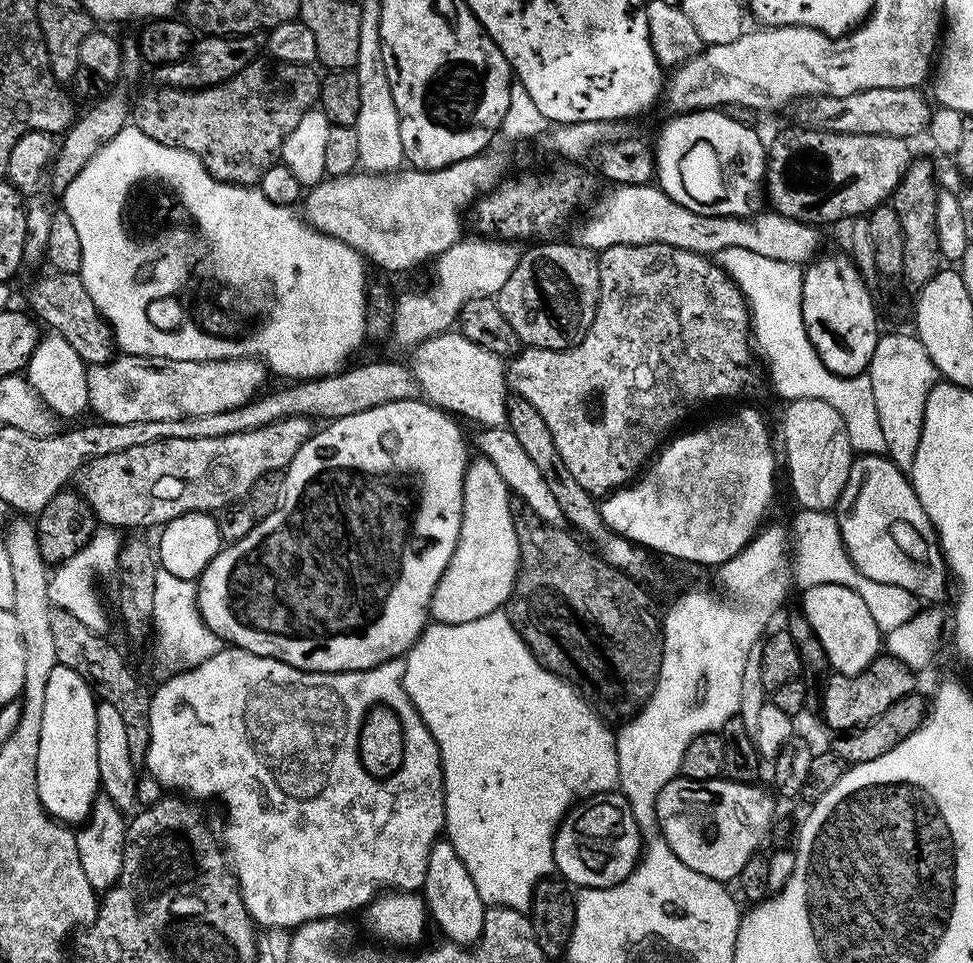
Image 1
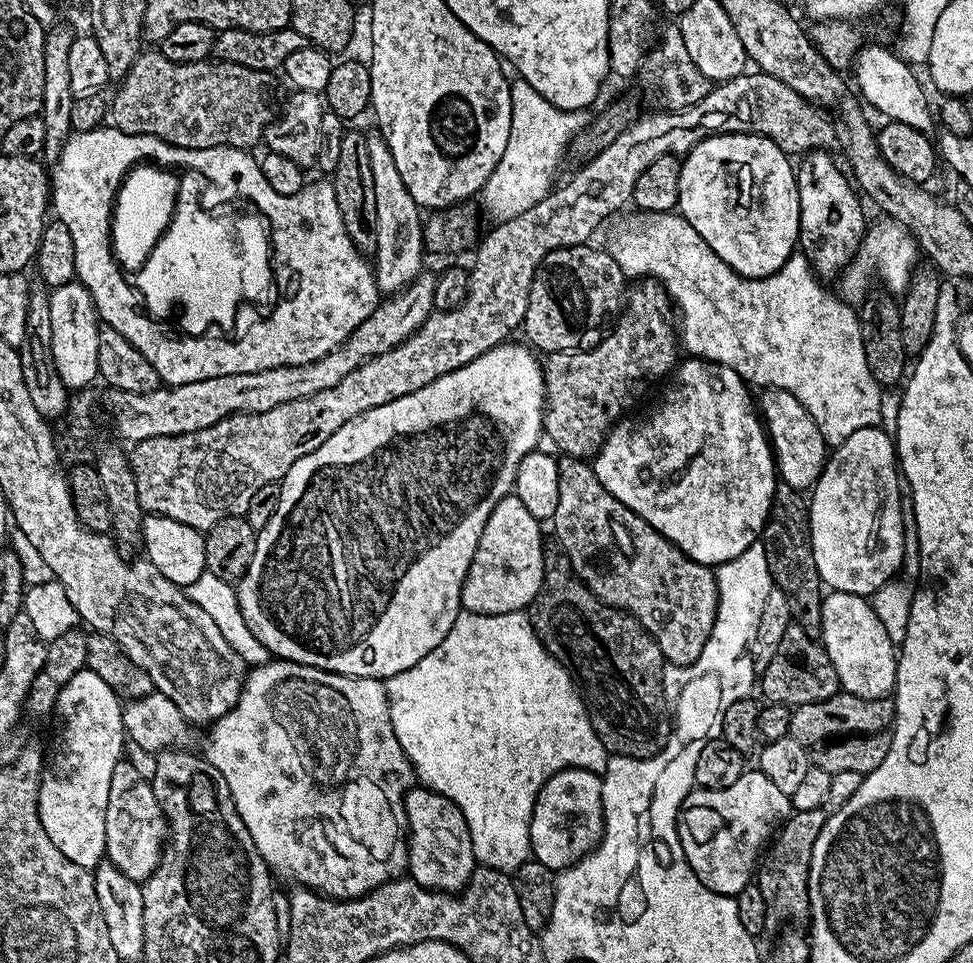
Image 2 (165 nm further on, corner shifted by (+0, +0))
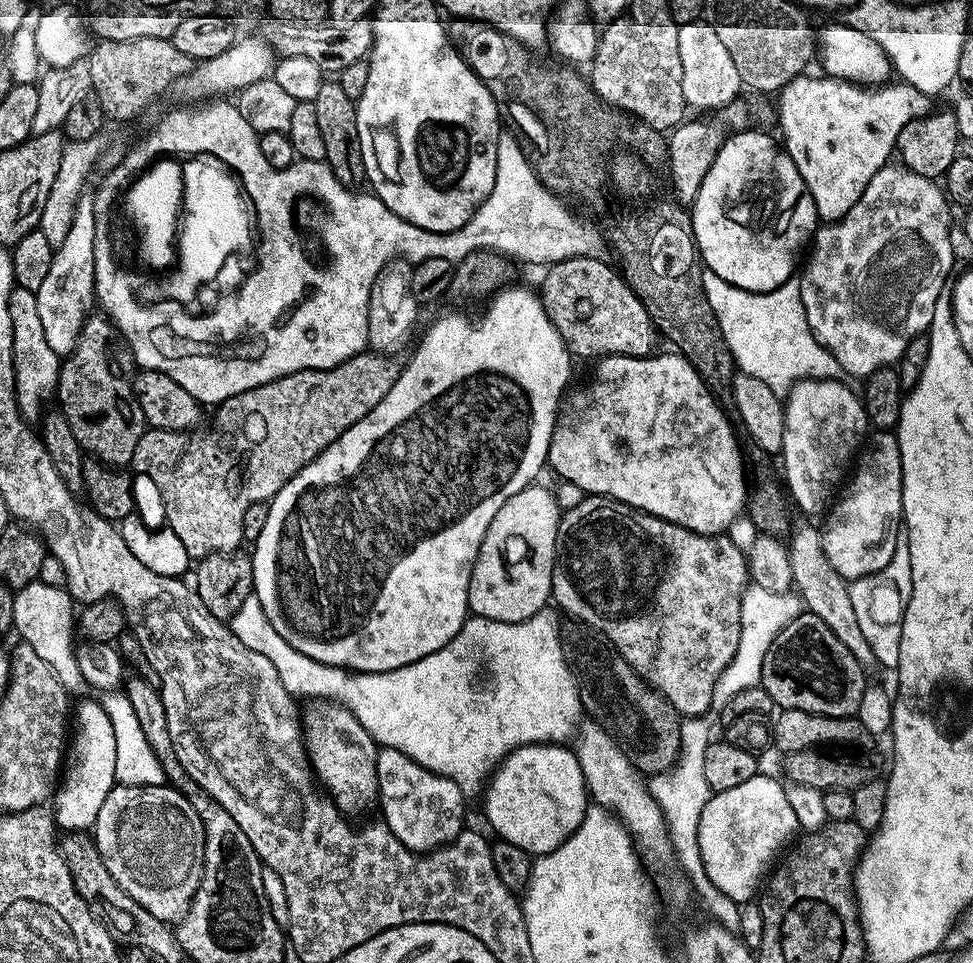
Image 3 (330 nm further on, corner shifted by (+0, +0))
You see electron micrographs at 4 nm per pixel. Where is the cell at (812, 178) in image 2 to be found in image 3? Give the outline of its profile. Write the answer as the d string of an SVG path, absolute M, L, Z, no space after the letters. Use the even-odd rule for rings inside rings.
M801 74L796 77L792 81L789 82L788 85L786 85L783 89L781 89L778 93L778 99L780 101L775 101L774 104L774 112L775 115L778 117L778 124L780 120L780 132L782 135L784 135L784 140L782 139L782 147L785 152L788 153L788 156L791 158L791 160L794 162L794 166L798 166L798 174L802 174L802 178L806 182L806 190L810 190L810 198L814 198L814 206L816 207L816 215L819 217L821 221L824 222L831 222L833 220L841 220L841 218L847 214L847 212L850 210L850 206L854 206L854 202L858 202L858 198L862 198L862 190L866 190L866 186L870 182L870 178L874 178L874 174L876 171L878 171L880 168L885 167L889 163L888 155L893 155L895 146L896 146L896 139L898 138L898 134L902 130L902 126L906 122L910 122L911 120L917 120L919 116L927 116L930 111L930 98L926 94L922 94L921 92L915 91L911 88L910 85L903 83L903 82L895 82L896 84L892 84L893 82L885 83L883 86L876 86L876 87L868 87L868 86L861 86L858 84L853 84L850 81L846 80L837 80L832 79L830 76L825 74L817 74L818 76L808 76L809 74Z

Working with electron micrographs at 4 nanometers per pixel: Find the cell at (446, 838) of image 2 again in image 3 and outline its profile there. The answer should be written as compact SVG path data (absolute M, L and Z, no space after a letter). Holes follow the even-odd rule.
M381 747L376 753L376 777L378 778L378 808L384 811L383 823L411 852L432 852L435 848L443 848L452 843L458 833L465 831L464 800L466 793L455 782L445 776L424 768L414 758L402 754L402 750Z

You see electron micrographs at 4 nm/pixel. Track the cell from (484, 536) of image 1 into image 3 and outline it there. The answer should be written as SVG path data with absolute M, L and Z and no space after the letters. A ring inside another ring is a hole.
M533 482L527 488L518 490L518 494L506 501L498 514L494 514L494 522L490 522L482 538L482 546L470 574L468 611L471 615L498 622L522 622L538 614L538 610L549 603L552 595L552 571L556 561L556 535L562 510L556 505L553 489L539 488L538 485L539 483Z

